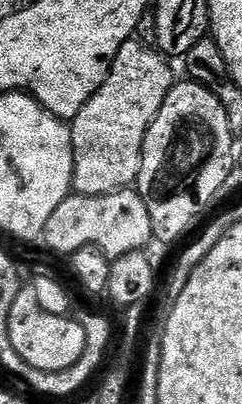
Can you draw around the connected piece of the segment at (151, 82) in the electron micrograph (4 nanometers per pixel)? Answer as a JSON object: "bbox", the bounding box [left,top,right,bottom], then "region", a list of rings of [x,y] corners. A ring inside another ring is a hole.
{"bbox":[69,38,176,195],"region":[[[132,38],[124,42],[124,46],[120,46],[120,54],[116,54],[108,78],[104,78],[100,90],[96,90],[96,94],[92,94],[92,98],[88,98],[88,102],[78,111],[76,118],[69,121],[74,151],[73,191],[77,195],[112,194],[120,191],[121,188],[137,185],[144,138],[156,114],[160,114],[160,106],[164,106],[164,98],[168,98],[176,83],[176,77],[169,63],[171,64],[171,61],[163,53],[149,44],[143,44],[137,38]]]}

